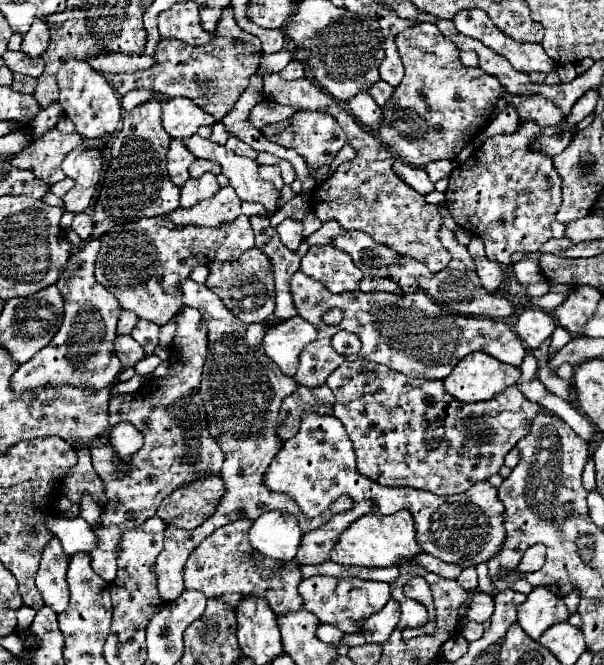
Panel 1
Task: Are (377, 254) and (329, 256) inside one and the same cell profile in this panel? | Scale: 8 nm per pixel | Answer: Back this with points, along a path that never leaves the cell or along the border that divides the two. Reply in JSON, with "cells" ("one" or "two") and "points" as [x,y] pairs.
{"cells":"two","points":[[310,246],[332,245],[335,249],[347,253],[347,255],[351,256],[354,264],[364,273],[364,276]]}

